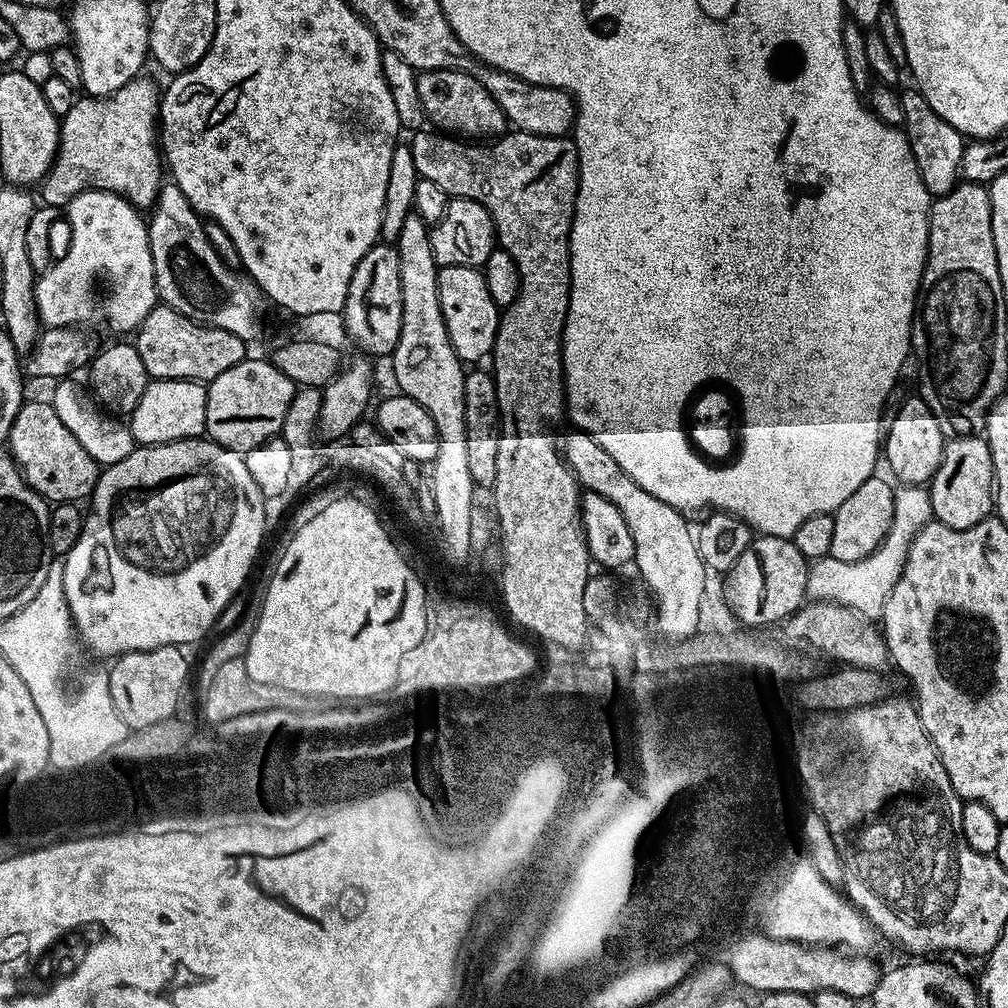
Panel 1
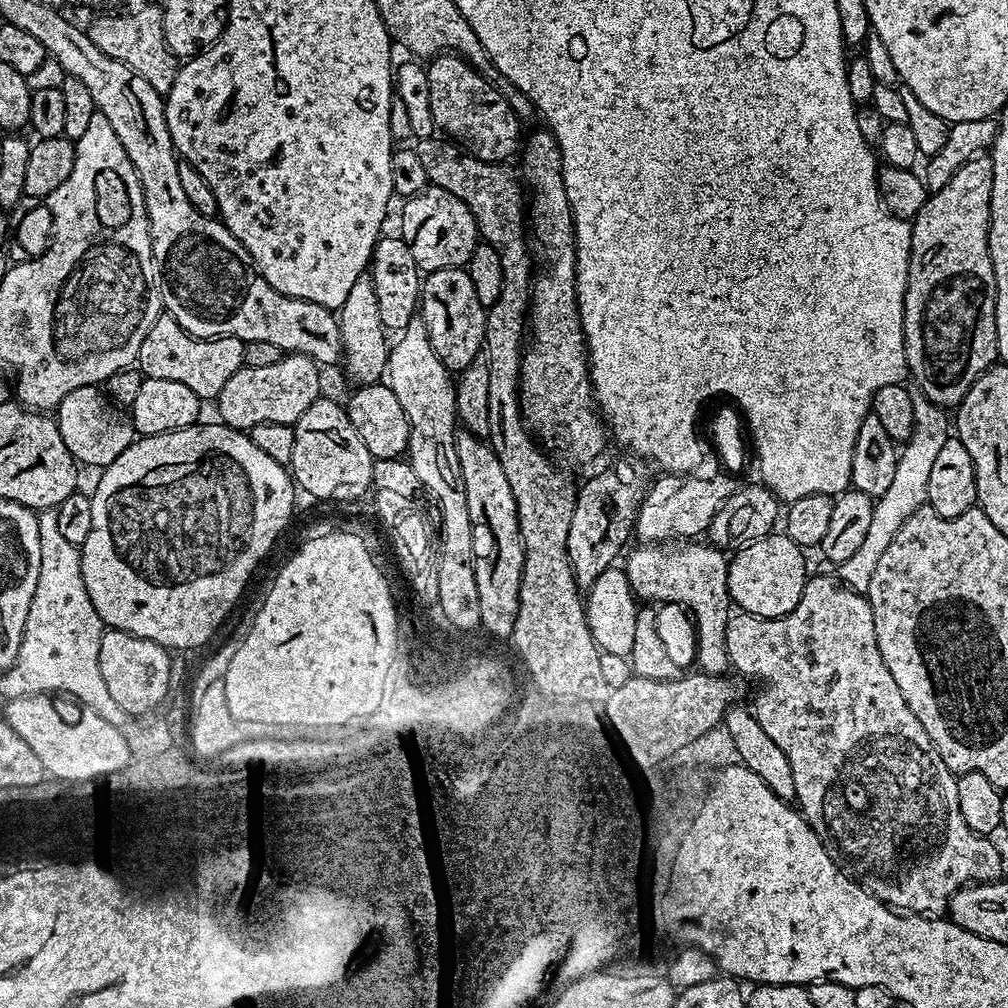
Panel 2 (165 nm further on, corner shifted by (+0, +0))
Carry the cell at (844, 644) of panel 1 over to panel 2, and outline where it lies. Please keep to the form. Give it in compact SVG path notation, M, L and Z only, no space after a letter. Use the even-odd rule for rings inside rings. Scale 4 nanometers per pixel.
M809 575L804 582L802 598L798 598L798 606L794 606L790 614L778 618L762 618L751 616L749 612L737 611L729 615L726 626L726 654L729 665L733 669L737 668L741 672L739 673L741 677L749 676L750 679L760 683L760 693L756 696L754 711L762 730L770 734L771 741L786 754L786 759L790 762L796 791L794 800L800 815L814 830L814 834L818 834L830 858L835 861L844 859L848 875L862 885L871 896L883 900L893 909L903 910L914 916L940 918L949 911L952 896L958 889L967 888L975 883L991 884L1001 879L999 850L991 844L993 841L989 837L980 836L974 830L970 830L970 826L966 826L966 818L962 818L962 810L958 810L956 785L958 777L948 769L946 762L942 762L934 742L926 734L922 722L914 718L906 698L902 698L902 690L898 690L898 682L894 682L894 674L890 674L886 666L882 650L878 648L878 638L874 634L874 614L868 605L867 595L855 592L835 575Z

